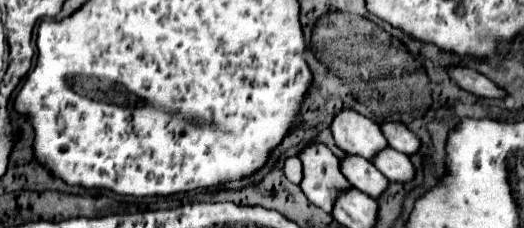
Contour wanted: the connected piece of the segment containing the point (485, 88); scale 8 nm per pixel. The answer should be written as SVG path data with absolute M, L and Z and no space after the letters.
M452 67L448 69L448 73L452 75L452 79L466 91L478 95L478 97L490 97L490 99L504 99L508 93L504 89L500 89L498 85L494 85L488 77L480 75L478 71L472 69L464 69L464 67Z

